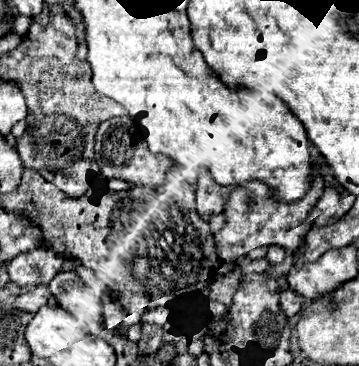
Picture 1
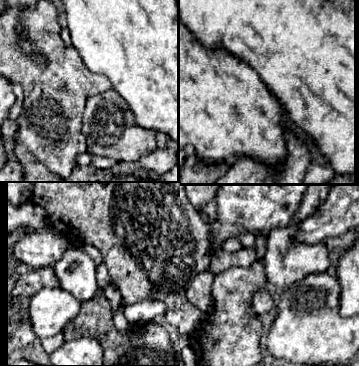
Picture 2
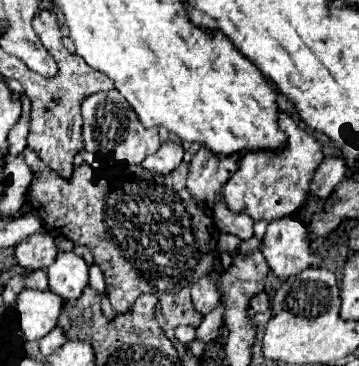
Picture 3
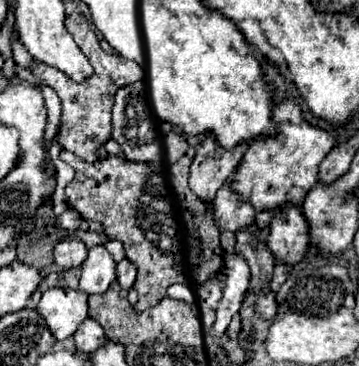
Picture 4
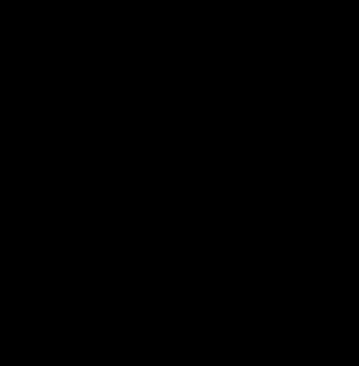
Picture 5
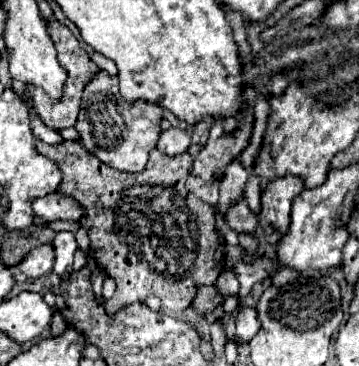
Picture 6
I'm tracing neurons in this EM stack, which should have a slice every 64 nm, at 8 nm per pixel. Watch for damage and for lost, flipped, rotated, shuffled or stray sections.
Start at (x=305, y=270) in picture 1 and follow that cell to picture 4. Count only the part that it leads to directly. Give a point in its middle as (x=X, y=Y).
(x=288, y=242)

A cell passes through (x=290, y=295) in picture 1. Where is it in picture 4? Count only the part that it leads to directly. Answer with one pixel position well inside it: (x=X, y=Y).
(x=266, y=307)

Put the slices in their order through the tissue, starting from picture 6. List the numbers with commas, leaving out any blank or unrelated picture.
6, 4, 3, 2, 1

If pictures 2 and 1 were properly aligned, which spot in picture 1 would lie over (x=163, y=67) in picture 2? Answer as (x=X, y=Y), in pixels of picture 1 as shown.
(x=175, y=91)

